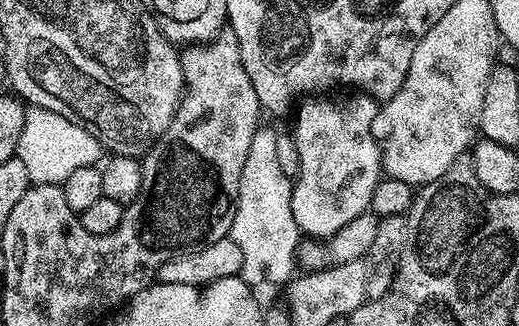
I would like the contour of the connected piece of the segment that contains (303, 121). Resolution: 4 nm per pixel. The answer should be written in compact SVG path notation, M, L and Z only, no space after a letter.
M361 92L352 95L356 97L328 96L332 95L305 96L295 106L296 126L291 126L290 129L290 134L296 141L300 164L300 170L292 183L294 223L298 223L301 234L312 239L331 239L348 223L358 219L358 215L369 212L371 197L382 178L380 142L372 134L372 124L378 108L376 98Z

